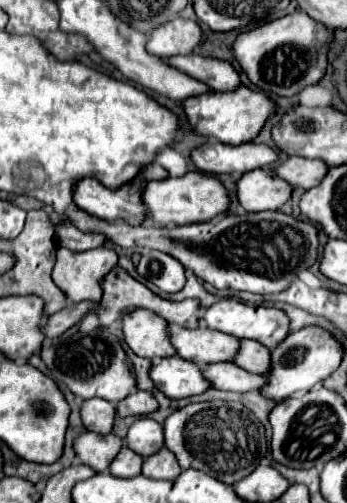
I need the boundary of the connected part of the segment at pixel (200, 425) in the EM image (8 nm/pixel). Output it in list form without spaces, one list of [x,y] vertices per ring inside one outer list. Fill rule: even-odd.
[[[199,402],[175,410],[165,420],[165,446],[177,456],[183,470],[201,470],[225,484],[235,484],[249,476],[267,454],[265,426],[241,402]]]

